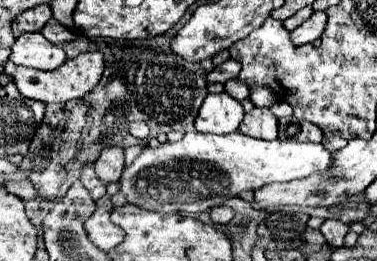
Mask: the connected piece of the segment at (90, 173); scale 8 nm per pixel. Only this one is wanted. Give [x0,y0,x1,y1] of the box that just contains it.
[80,163,106,199]

